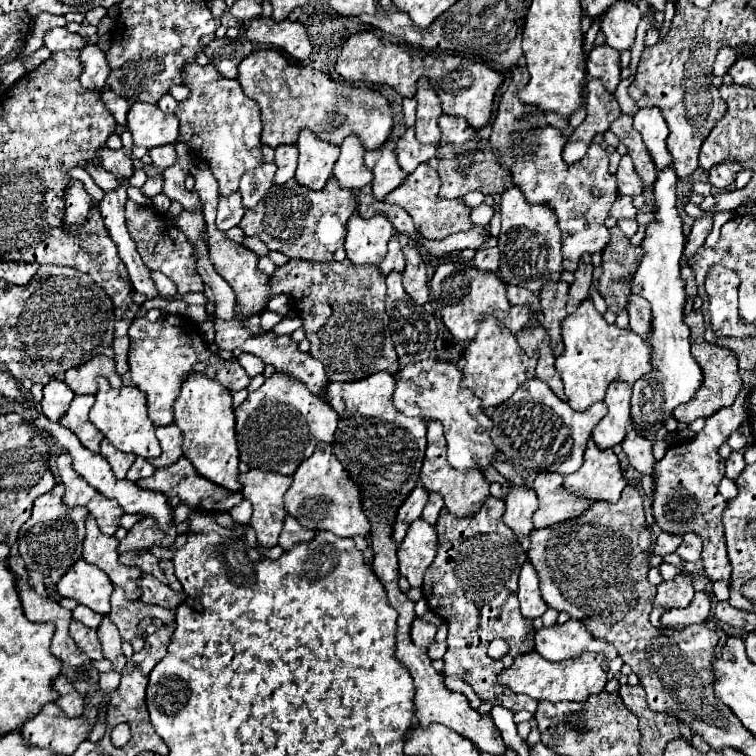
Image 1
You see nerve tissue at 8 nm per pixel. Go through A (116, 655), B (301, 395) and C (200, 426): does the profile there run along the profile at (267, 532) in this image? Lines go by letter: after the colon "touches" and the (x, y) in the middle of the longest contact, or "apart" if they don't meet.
A: apart
B: touches (271, 471)
C: touches (239, 482)

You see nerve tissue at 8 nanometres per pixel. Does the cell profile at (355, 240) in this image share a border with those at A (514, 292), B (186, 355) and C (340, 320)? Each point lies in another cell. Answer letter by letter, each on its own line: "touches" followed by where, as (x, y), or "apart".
A: apart
B: apart
C: touches (360, 265)

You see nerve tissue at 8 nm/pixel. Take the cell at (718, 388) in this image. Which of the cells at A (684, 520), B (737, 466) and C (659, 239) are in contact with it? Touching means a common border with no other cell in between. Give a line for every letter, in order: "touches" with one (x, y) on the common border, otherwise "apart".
A: touches (725, 406)
B: apart
C: touches (696, 362)

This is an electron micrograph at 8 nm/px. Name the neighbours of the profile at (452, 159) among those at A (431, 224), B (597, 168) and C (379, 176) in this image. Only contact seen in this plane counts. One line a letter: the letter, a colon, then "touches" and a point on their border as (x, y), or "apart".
A: touches (439, 187)
B: touches (499, 164)
C: apart

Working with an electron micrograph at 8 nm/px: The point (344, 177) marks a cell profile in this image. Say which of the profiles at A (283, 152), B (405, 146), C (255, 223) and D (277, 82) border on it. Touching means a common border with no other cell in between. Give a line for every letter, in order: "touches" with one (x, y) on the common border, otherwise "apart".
A: apart
B: apart
C: touches (340, 185)
D: touches (357, 137)

